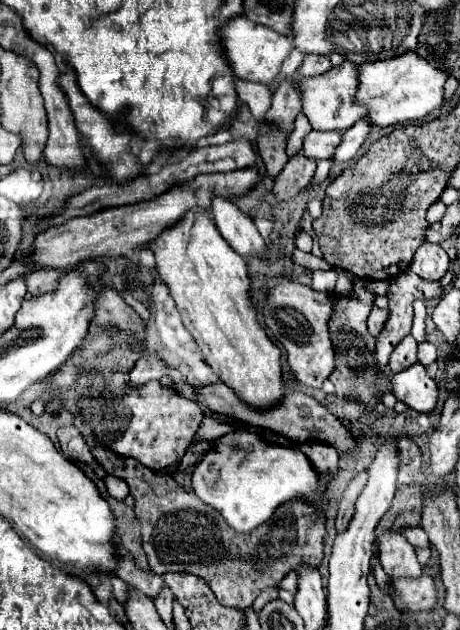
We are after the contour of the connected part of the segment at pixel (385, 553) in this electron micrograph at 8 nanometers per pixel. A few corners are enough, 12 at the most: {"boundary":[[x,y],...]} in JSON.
{"boundary":[[402,531],[378,537],[378,557],[390,577],[418,577],[422,567]]}

